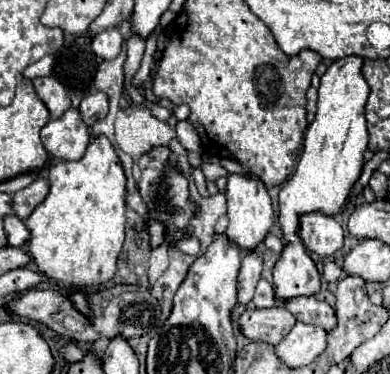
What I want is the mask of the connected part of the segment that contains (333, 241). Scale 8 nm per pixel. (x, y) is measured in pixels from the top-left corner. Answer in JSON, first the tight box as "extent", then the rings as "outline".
{"extent":[300,212,342,256],"outline":[[[318,212],[300,218],[300,238],[306,248],[318,256],[332,256],[342,248],[342,226],[336,218]]]}

